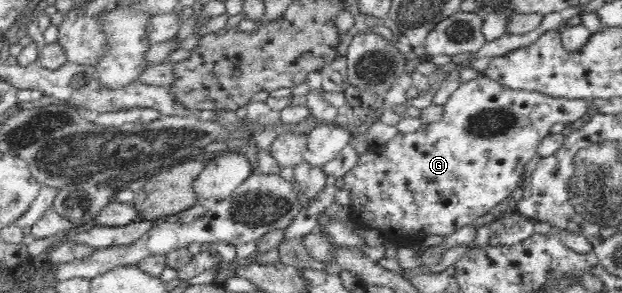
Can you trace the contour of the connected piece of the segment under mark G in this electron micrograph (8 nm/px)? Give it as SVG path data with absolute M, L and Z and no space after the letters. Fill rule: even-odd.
M478 73L477 76L474 76L467 82L460 82L456 91L454 91L445 104L442 105L443 114L441 115L441 121L432 124L422 124L418 132L407 134L398 132L393 139L385 144L377 144L376 147L372 147L370 151L360 154L358 165L353 167L348 173L345 173L343 177L344 186L342 188L347 190L350 195L349 205L351 210L349 217L351 221L357 223L359 227L364 227L364 229L377 229L385 241L392 244L420 243L429 235L446 237L456 228L474 223L481 215L488 213L493 207L496 207L496 205L502 203L507 198L511 199L510 195L512 195L512 191L520 186L520 177L524 171L524 167L530 163L532 157L536 157L537 147L547 135L550 135L550 130L556 123L569 126L580 117L588 118L590 116L590 109L592 109L592 107L600 107L604 102L605 100L600 98L593 100L555 98L544 95L539 91L512 89L498 83L496 80L490 79L485 73Z

